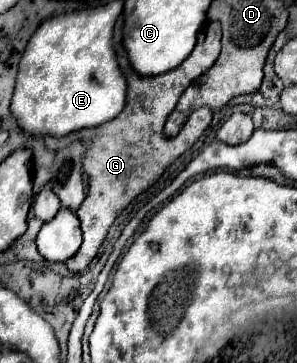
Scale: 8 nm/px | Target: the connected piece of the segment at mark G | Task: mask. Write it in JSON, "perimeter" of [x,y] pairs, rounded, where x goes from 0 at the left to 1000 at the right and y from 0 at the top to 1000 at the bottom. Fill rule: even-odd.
{"perimeter":[[[700,58],[667,91],[667,118],[640,146],[640,157],[613,179],[599,179],[599,190],[519,212],[465,207],[458,196],[444,196],[438,168],[424,168],[424,179],[411,185],[424,218],[438,223],[424,300],[397,322],[384,322],[384,333],[357,333],[357,344],[269,361],[263,366],[269,377],[249,377],[249,383],[303,388],[303,405],[283,427],[283,477],[296,482],[296,543],[283,548],[276,570],[256,581],[276,614],[283,669],[263,686],[263,697],[222,719],[236,752],[276,747],[323,708],[343,664],[364,647],[370,620],[404,592],[404,581],[424,576],[471,532],[505,521],[552,477],[559,455],[532,433],[532,405],[559,388],[545,377],[559,322],[593,295],[620,245],[653,218],[667,218],[694,190],[707,190],[707,179],[721,179],[721,168],[741,152],[741,107],[747,107],[741,63]]]}

